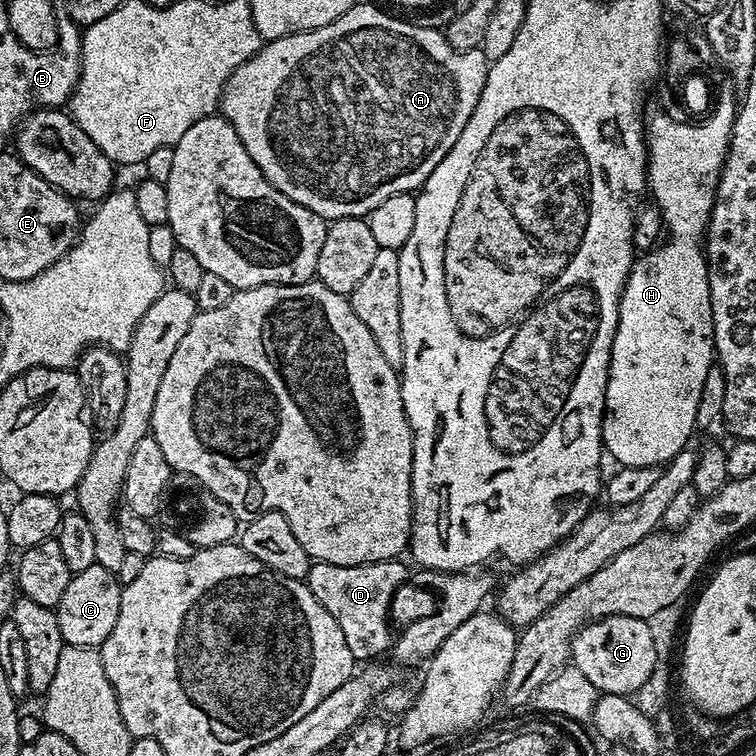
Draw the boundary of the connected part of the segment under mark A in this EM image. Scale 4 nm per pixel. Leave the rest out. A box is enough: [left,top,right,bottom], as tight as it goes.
[219,2,490,222]

